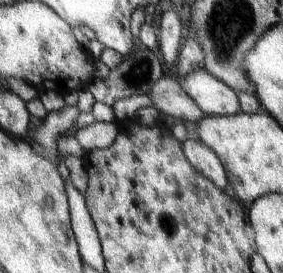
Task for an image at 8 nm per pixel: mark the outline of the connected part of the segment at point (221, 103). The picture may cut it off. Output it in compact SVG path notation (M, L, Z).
M204 68L189 72L189 76L178 76L175 82L207 116L233 116L243 113L241 102L233 89Z

